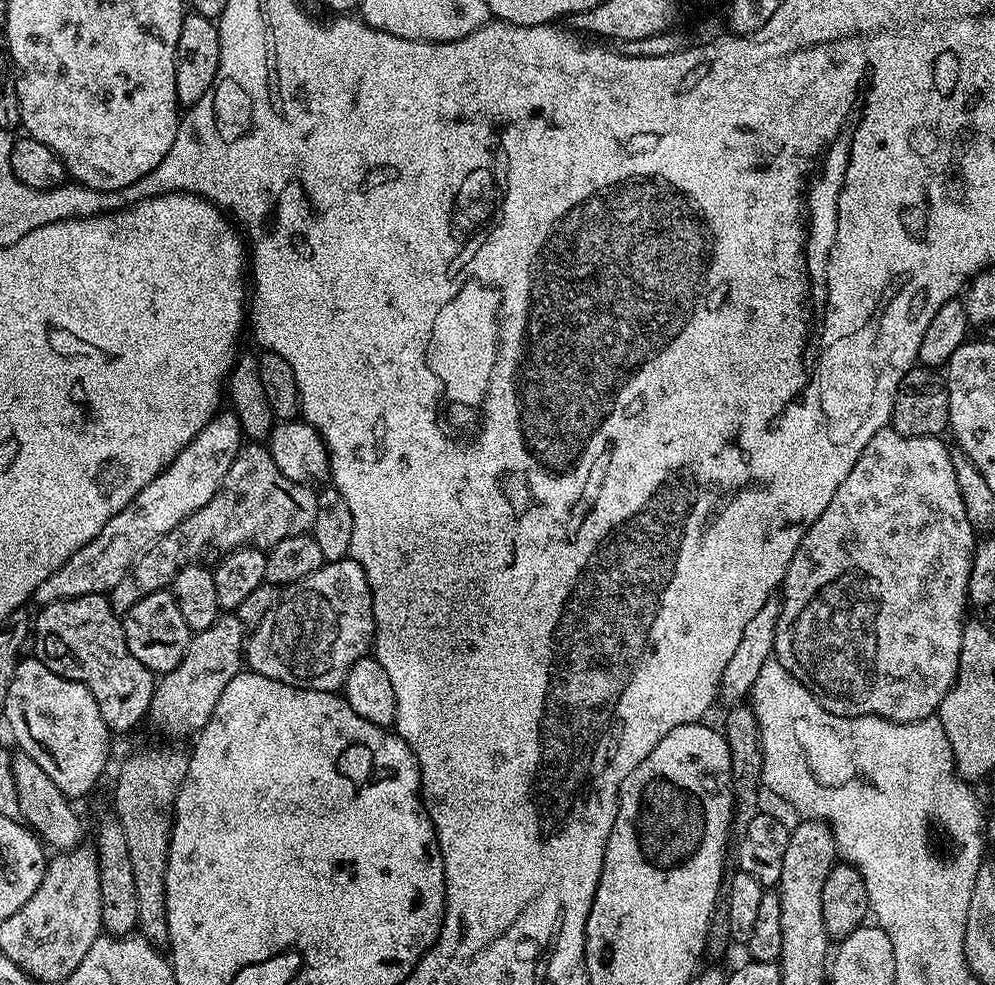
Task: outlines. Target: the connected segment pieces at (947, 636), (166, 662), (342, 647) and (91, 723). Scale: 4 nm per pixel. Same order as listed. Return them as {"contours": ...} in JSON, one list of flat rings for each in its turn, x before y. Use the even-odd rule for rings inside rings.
{"contours":[[[891,426,878,430,878,434,874,434,874,438,870,438,870,442,866,442,866,450,862,450,862,454,858,458,854,470,850,470,850,474,846,474,846,482,842,482,842,486,838,486,838,491,834,493,834,498,830,498,830,506,826,506,826,510,822,510,822,518,818,518,818,522,814,522,814,526,810,526,810,530,802,538,802,542,794,554,794,558,786,570,782,591,778,596,780,613,776,619,776,647,774,649,774,656,775,659,782,662,782,666,786,666,786,670,790,670,790,674,794,674,794,678,798,678,798,682,802,682,802,686,806,686,806,690,810,690,810,694,814,694,816,701,830,714,838,714,839,716,881,716,882,718,893,720,899,724,909,724,910,722,927,720,937,715,942,698,946,698,946,694,952,689,953,682,956,681,956,675,958,674,958,654,962,650,962,630,966,623,964,608,966,612,970,604,968,599,968,583,970,582,970,570,972,569,972,552,976,548,978,534,970,526,970,518,966,518,966,506,962,506,962,493,958,490,958,478,954,474,952,452,950,448,947,448,947,446,943,444,944,442,945,441,938,436,923,436,922,438,903,436,894,431],[904,486,906,486,906,490,918,490,918,488,920,488,920,490,926,490,928,494,938,494,938,508,940,508,940,514,942,514,940,520,944,520,944,534,948,534,948,560,940,560,940,576,930,576,930,574,932,574,930,570,932,570,934,564,924,566,924,570,914,570,914,568,910,568,910,562,902,562,902,560,898,560,898,564,896,564,896,560,872,560,872,540,874,540,874,544,880,542,880,532,878,532,878,526,880,526,880,524,872,518,872,494,894,494,894,492,898,492,898,490,902,492]],[[171,591,155,592,146,594,130,606,130,610,123,613,122,623,126,634,126,646,130,646,130,654,142,662,153,674,163,674,174,670,182,662,182,654,186,654,186,646,192,640,193,632,186,626,186,621,182,619,182,610,178,610,178,602,172,597]],[[351,558,325,562,281,595,276,606,247,637,246,664,249,669,281,684,317,692,343,689,344,679,359,659,367,657,374,644,376,623,372,617,372,591,366,570]],[[21,659,10,678,10,690,6,690,6,706,2,709,2,716,8,719,8,728,16,739,15,747,34,758,34,762,42,766,50,782,54,782,64,796,84,796,99,782,108,764,110,730,98,710,98,702,94,702,94,694,90,694,86,686,54,674,54,670,47,668,41,660]]]}

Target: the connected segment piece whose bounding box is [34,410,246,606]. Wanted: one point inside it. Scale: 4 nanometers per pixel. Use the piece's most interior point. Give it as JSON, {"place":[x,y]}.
{"place":[186,483]}

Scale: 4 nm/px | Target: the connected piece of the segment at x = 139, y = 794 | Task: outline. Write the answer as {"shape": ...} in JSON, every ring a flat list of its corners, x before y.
{"shape":[[160,744,157,748,140,748,137,752,132,752,120,764,120,773,116,776,116,808,114,815,120,819,122,826,122,834,126,834,126,847,130,850,130,863,134,870,134,887,138,894,138,932,139,935,145,936,148,941,157,946,167,945,168,942,168,919,166,918,166,866,168,865,168,847,170,846,170,838,172,837,172,822,176,818,176,799,180,793,181,785,184,783,190,756,187,751,183,752,180,748,167,748,166,745]]}

